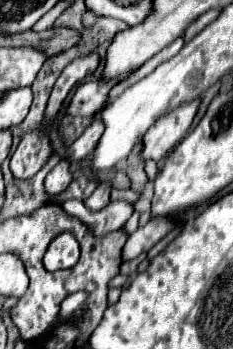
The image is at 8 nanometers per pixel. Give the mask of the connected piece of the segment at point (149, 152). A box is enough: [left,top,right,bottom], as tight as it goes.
[142,98,200,160]

